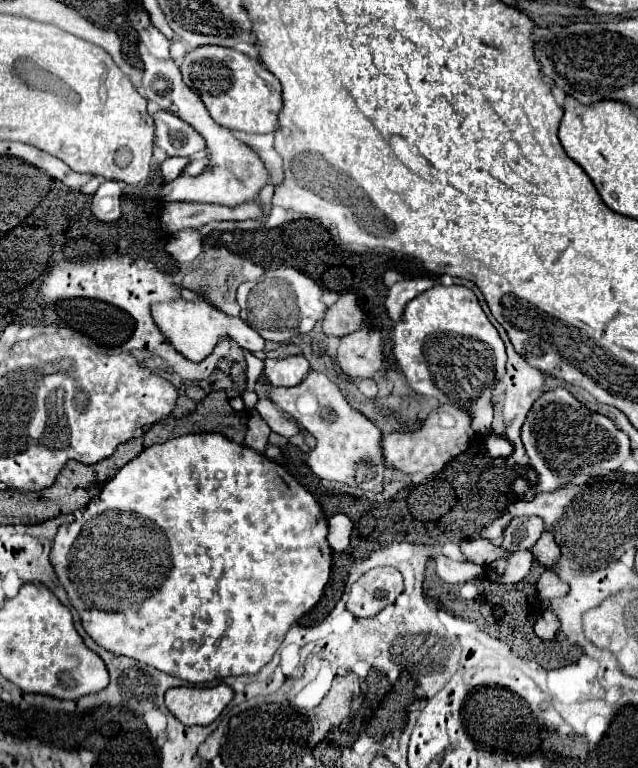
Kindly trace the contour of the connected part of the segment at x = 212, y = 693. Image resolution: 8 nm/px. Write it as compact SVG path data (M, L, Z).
M227 684L219 686L179 686L165 692L169 712L185 726L211 724L231 702L233 690Z

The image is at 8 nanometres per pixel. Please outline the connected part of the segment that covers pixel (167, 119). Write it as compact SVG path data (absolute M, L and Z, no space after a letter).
M159 110L155 116L157 146L169 156L193 156L205 148L205 140L181 118Z

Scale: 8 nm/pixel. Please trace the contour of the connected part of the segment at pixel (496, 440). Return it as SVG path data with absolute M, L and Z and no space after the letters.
M489 434L487 436L487 450L491 456L511 456L513 454L513 446L511 442L507 442L503 436L499 434Z

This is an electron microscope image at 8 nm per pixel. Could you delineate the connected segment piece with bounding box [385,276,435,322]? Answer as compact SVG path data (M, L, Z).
M421 276L421 278L407 278L407 280L401 280L397 282L389 294L387 294L387 314L393 322L397 322L403 314L403 308L409 300L413 300L417 294L425 292L427 288L431 288L435 282L433 278L427 278L427 276Z

